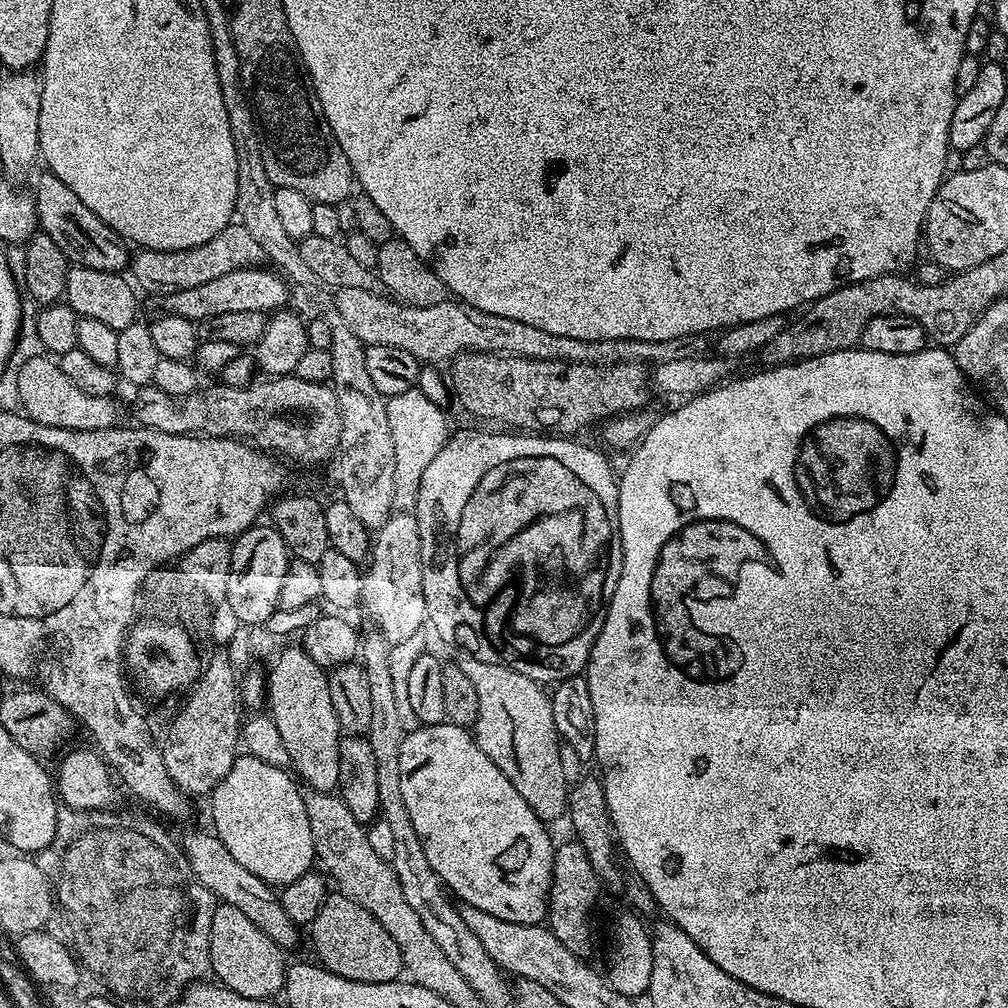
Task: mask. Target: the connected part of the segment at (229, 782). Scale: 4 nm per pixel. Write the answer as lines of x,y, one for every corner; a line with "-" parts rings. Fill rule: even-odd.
247,754
237,755
236,760
230,766
230,770
226,774
226,778
222,778
222,782
218,782
218,786
210,794
212,800
212,824
214,835
223,842
226,850
230,850
230,854
234,854
234,858
238,858
238,862
242,862
242,866
246,866
246,870
250,870
250,874
258,874
258,878
262,878
269,886
283,886
294,882
294,878
302,878
302,874
306,874
313,867
316,860
316,847
314,846
314,838
310,834
310,818
306,818
306,806
304,805
304,797
301,789
296,789
297,781
284,768
275,768
266,762
262,762
258,758

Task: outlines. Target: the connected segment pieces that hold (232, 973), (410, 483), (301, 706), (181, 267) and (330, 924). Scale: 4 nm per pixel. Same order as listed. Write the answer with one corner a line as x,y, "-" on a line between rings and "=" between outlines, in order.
221,903
214,910
210,926
210,962
211,975
223,987
242,994
242,998
255,1000
272,1000
284,991
284,974
286,971
285,953
273,940
266,938
242,910
=
418,387
406,390
406,394
394,394
385,402
387,421
394,438
395,471
393,509
396,512
411,513
418,502
418,490
422,486
422,474
426,466
434,462
434,454
442,450
448,440
450,427
444,417
445,409
430,402
=
295,646
295,648
286,649
277,658
276,665
269,671
267,670
266,681
266,708
274,726
278,726
278,734
282,734
282,742
288,751
288,764
291,771
301,781
304,779
311,791
335,793
339,786
339,742
342,737
342,729
338,722
338,714
334,714
334,702
330,702
328,672
320,668
310,658
310,655
304,652
304,649
=
239,222
227,224
222,234
214,234
210,242
202,242
202,246
194,246
190,250
163,252
146,248
137,253
137,256
135,253
130,260
131,279
141,289
144,287
148,292
160,292
159,294
194,290
206,282
214,282
214,278
222,278
222,274
230,274
243,268
254,268
263,265
266,260
261,246
258,246
253,235
246,230
246,226
=
339,894
329,895
322,910
318,910
310,932
315,959
327,972
363,984
390,984
401,979
404,963
398,942
394,942
382,922
378,922
370,910
362,910
358,902

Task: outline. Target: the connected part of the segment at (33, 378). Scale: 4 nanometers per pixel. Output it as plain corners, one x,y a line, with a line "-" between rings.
48,354
30,358
30,362
18,368
18,394
23,415
42,426
77,432
110,428
117,423
116,408
111,404
113,401
106,396
78,390
78,386
74,386
74,382
62,374
59,363

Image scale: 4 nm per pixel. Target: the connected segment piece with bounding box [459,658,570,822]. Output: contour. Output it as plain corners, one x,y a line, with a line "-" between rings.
471,658
461,659
459,666
462,674
470,678
474,691
478,694
478,718
474,729
474,739
482,750
482,754
486,754
486,758
490,758
490,762
494,762
494,766
498,766
498,770
502,770
502,774
510,778
514,790
518,790
518,794
526,798
530,810
534,810
539,820
551,822
558,819
560,815
563,817
568,811
570,781
568,782
568,776
564,773
564,764
560,761
562,741
556,735
554,710
549,693
543,692
540,689
543,687
526,674
518,674
518,670
510,670
506,666

